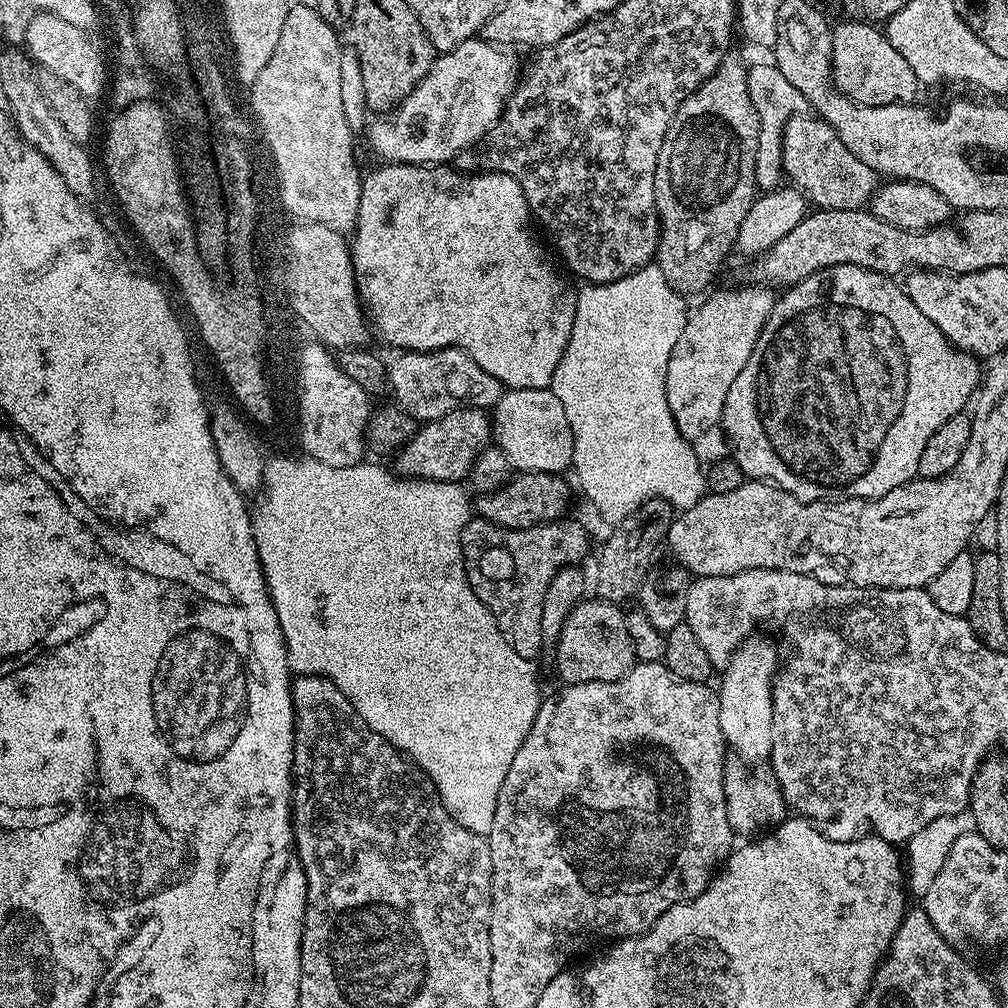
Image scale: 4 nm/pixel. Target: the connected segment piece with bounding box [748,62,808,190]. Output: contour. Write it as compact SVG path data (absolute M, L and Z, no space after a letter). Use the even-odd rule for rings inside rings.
M775 63L751 65L748 68L748 93L750 102L758 114L760 133L758 150L754 154L754 178L760 190L775 190L781 187L783 168L783 134L784 127L792 116L803 113L808 108L806 98L798 94L798 89L777 70Z

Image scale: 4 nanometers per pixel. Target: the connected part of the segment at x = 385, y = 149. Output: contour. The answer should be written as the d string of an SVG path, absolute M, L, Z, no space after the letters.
M473 38L454 46L454 50L439 53L422 82L418 82L418 86L410 90L404 101L396 105L391 112L377 115L367 125L366 137L368 136L369 146L381 156L381 161L393 164L444 166L455 161L461 152L479 145L504 113L504 106L518 83L516 56L512 52L515 51L492 44L489 40Z

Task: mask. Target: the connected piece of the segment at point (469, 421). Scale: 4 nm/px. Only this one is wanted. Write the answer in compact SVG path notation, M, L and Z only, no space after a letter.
M459 408L437 420L417 427L414 438L395 453L395 471L401 476L434 482L464 482L469 479L476 456L493 443L492 426L487 411L479 408Z

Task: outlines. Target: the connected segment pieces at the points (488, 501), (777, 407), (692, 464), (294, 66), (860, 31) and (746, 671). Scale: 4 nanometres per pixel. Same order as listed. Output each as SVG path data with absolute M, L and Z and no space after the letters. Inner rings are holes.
M525 472L513 475L496 492L485 492L474 500L474 512L479 519L499 524L502 528L529 528L561 519L568 508L568 484L565 477L551 472Z
M847 264L846 266L834 266L833 268L818 270L814 274L810 274L802 282L792 285L777 299L776 304L772 307L770 318L750 354L750 362L746 362L746 366L742 366L742 374L738 374L738 378L734 378L734 382L730 386L730 394L726 394L722 429L724 428L725 434L728 435L728 444L732 447L732 452L730 452L731 459L738 462L738 466L744 471L745 477L775 484L777 488L794 494L794 498L799 500L835 500L837 498L842 500L873 500L874 498L882 498L882 494L890 494L890 490L917 479L918 458L922 458L922 449L925 448L926 442L930 442L934 430L938 430L938 426L942 426L942 422L946 422L946 418L954 418L969 407L974 393L982 383L982 368L976 365L979 364L977 357L973 356L971 352L962 352L960 349L955 348L942 334L942 330L938 330L938 326L934 326L934 322L930 322L930 318L926 318L926 314L922 314L922 310L918 310L918 306L914 306L914 302L910 302L905 289L899 283L896 285L896 283L897 281L891 276L883 276L880 272L866 270L862 266L850 266Z
M655 262L609 284L588 284L576 292L570 342L558 362L558 370L554 370L551 389L558 402L562 402L562 410L566 410L566 422L570 422L576 480L608 526L621 524L638 506L651 500L665 500L677 513L682 513L706 494L705 469L702 464L700 468L700 460L692 449L695 447L681 436L666 402L666 366L690 311L684 300L666 282Z
M304 4L289 7L286 14L286 22L282 22L282 34L278 34L278 44L274 46L274 52L270 54L270 60L266 62L266 66L262 66L262 72L258 74L258 78L251 84L250 92L252 92L252 112L256 115L256 124L260 127L260 132L264 135L264 140L268 143L266 146L267 155L270 157L271 167L276 170L276 184L280 187L280 204L295 219L300 222L311 222L321 224L322 226L330 226L335 232L348 234L356 227L356 219L358 218L358 206L360 205L360 182L362 179L362 171L356 165L356 156L352 153L352 140L354 133L350 130L350 126L346 122L346 118L342 114L342 70L340 69L340 53L342 45L336 37L337 29L333 25L327 24L316 13L315 7Z
M843 22L832 29L832 83L842 94L866 108L910 104L917 98L914 70L879 27L868 22Z
M759 634L753 635L751 638L744 641L740 648L734 653L730 658L730 662L727 667L722 670L722 675L724 676L720 680L720 688L718 687L718 695L720 698L720 725L722 726L722 734L724 735L724 743L729 749L732 748L737 752L739 759L743 761L745 765L753 766L759 760L767 761L772 754L772 682L776 678L776 673L778 671L778 660L776 664L776 648L768 640L763 640Z

